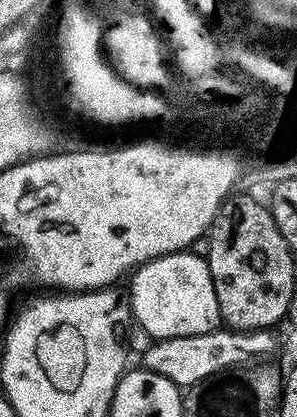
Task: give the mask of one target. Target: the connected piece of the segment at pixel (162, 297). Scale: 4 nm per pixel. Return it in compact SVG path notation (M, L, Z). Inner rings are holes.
M196 251L164 253L144 262L131 274L130 304L135 324L140 324L152 339L196 336L221 324L218 295L207 260Z

